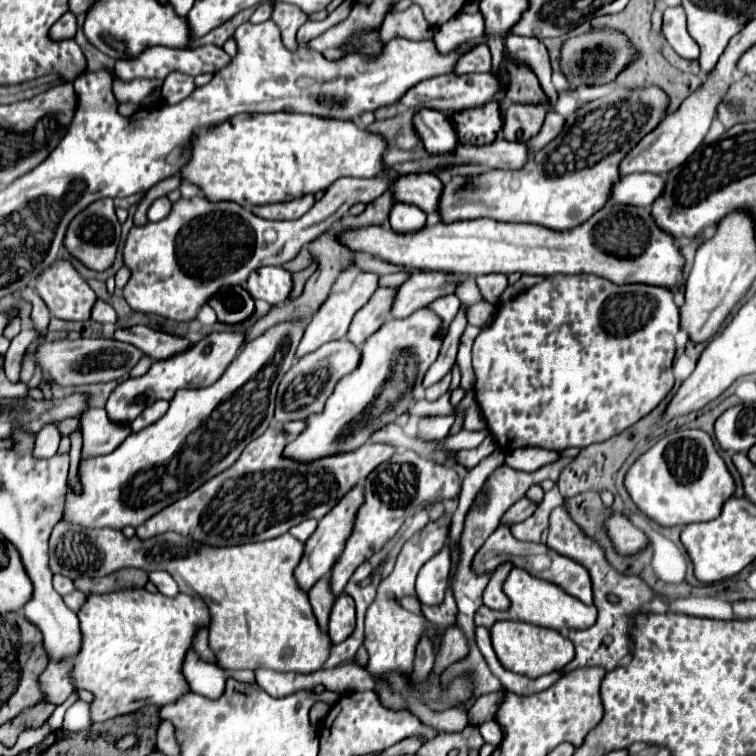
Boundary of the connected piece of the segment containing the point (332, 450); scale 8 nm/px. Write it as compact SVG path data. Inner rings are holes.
M419 309L407 319L383 323L381 329L365 341L365 345L361 349L361 361L359 361L359 367L355 369L355 373L351 371L343 379L339 379L331 397L325 401L323 411L313 413L305 419L305 429L285 445L283 457L297 461L297 463L311 463L311 461L317 461L317 459L323 459L329 455L349 453L353 449L359 449L367 441L371 441L371 435L375 431L379 431L387 423L395 421L395 417L401 415L401 409L409 407L413 403L413 399L415 399L413 391L419 389L425 371L431 367L431 363L439 355L439 339L435 337L437 327L439 327L439 321L435 321L435 317L431 317L431 313L427 313L427 309ZM403 349L409 349L419 361L419 369L417 369L413 387L405 389L405 393L397 401L393 401L391 407L387 407L381 415L369 413L365 417L365 411L371 407L373 399L377 397L379 387L391 377L391 367L395 365L395 361Z

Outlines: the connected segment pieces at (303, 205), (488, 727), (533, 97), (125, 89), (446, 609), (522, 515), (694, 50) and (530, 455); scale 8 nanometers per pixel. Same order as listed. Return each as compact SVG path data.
M303 197L295 201L285 201L279 205L251 207L251 211L263 219L299 219L313 207L313 203L315 203L315 197Z
M487 721L487 723L483 723L479 729L481 729L481 735L483 735L485 743L491 743L493 747L497 747L497 745L501 743L503 731L501 731L501 727L499 727L495 721Z
M507 63L507 71L511 73L511 85L507 87L507 99L511 103L523 103L523 105L545 105L549 103L547 95L543 93L535 73L531 73L527 67Z
M115 79L113 83L113 93L119 103L131 101L131 103L141 103L153 89L155 85L161 85L161 81L149 81L149 79L135 79L131 83L121 83Z
M447 589L447 597L441 605L437 607L427 607L423 605L423 613L427 617L427 621L431 621L437 629L437 643L441 641L441 633L445 633L445 629L449 629L451 625L455 625L455 617L457 617L457 607L455 607L455 599L451 595L451 591Z
M521 499L521 501L517 501L515 505L511 505L511 509L505 511L505 515L501 517L501 523L499 523L499 525L521 523L521 521L525 521L527 517L531 517L535 509L537 509L535 503L531 503L529 499Z
M681 5L667 7L663 13L663 33L667 37L667 43L685 59L697 59L699 57L699 45L687 31L687 17L685 9Z
M515 449L513 453L507 455L505 463L513 469L521 469L521 471L535 471L539 467L543 467L545 463L551 463L559 457L559 453L555 451L545 451L545 449Z

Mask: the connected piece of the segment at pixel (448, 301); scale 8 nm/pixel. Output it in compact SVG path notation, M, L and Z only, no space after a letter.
M443 295L443 297L439 297L439 299L435 299L435 301L431 301L427 305L427 309L431 309L441 319L439 337L445 337L447 335L451 321L459 313L459 307L461 307L461 301L455 295Z

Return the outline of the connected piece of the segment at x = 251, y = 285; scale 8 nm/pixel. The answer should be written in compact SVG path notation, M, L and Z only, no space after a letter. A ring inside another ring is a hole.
M281 267L257 269L247 281L247 291L253 299L263 299L269 305L281 305L291 297L293 279L291 273Z

